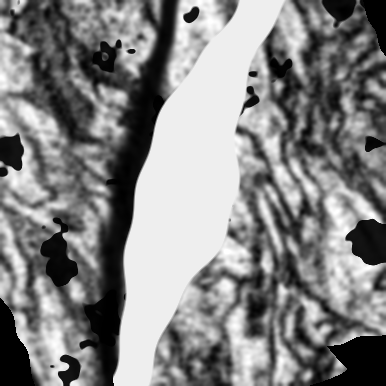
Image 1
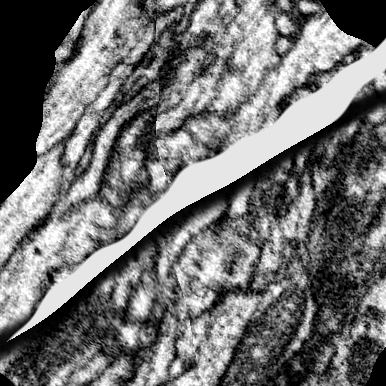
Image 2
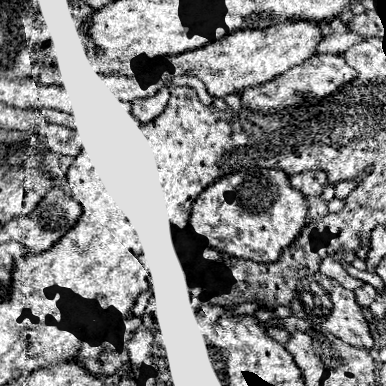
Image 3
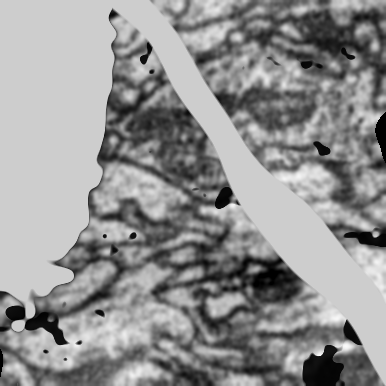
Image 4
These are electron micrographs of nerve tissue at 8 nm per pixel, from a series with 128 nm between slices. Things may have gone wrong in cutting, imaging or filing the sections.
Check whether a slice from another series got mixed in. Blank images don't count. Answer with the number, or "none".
3

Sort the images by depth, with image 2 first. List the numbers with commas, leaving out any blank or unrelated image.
2, 1, 4

